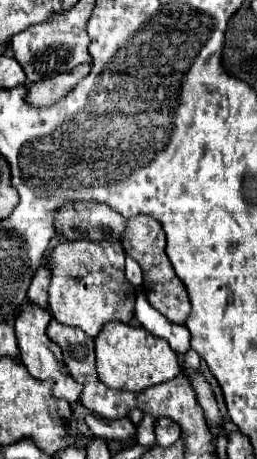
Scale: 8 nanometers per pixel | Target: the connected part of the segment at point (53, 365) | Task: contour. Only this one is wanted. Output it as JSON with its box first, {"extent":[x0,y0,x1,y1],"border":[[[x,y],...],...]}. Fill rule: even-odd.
{"extent":[16,301,82,405],"border":[[[26,301],[26,305],[22,305],[22,309],[18,311],[18,317],[16,317],[16,339],[18,339],[18,347],[20,347],[20,361],[26,365],[28,373],[36,379],[52,379],[54,381],[54,397],[64,397],[68,399],[70,405],[78,403],[78,395],[82,391],[82,385],[78,385],[70,373],[66,373],[66,365],[62,363],[62,351],[58,349],[56,343],[52,343],[48,337],[46,337],[46,325],[50,323],[52,315],[48,309],[40,307],[40,305],[34,305],[32,301]]]}

